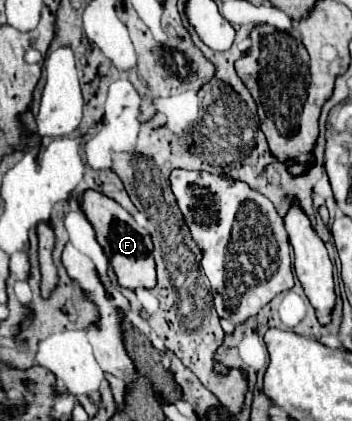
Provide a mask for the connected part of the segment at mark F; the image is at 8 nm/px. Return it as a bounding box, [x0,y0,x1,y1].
[83,191,157,289]

